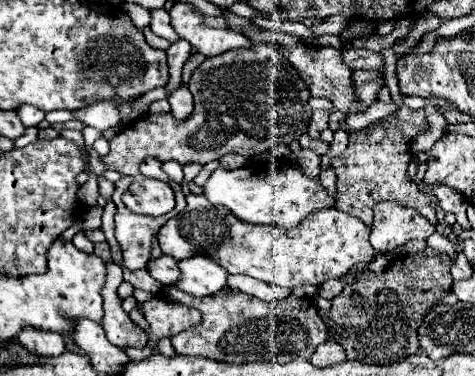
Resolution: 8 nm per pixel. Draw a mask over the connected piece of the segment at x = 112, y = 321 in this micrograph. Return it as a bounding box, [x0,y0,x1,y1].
[101,264,147,348]

